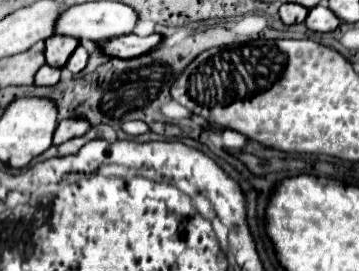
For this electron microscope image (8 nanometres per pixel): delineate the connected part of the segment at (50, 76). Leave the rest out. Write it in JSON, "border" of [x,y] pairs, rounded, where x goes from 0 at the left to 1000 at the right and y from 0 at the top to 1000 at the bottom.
{"border":[[[123,240],[106,269],[100,269],[100,314],[156,314],[167,299],[167,247],[145,247],[145,240]]]}

